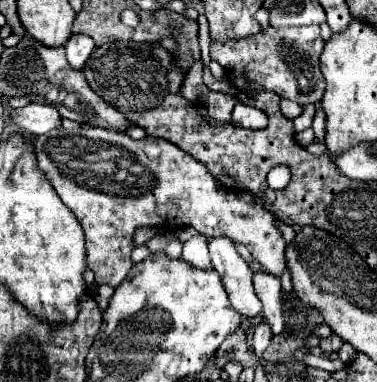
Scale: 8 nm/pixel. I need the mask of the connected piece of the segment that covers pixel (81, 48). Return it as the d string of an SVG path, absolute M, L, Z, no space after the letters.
M72 35L68 39L68 45L66 45L66 57L68 57L68 63L72 69L76 71L82 71L90 53L94 51L94 41L90 37L84 37L84 35Z

